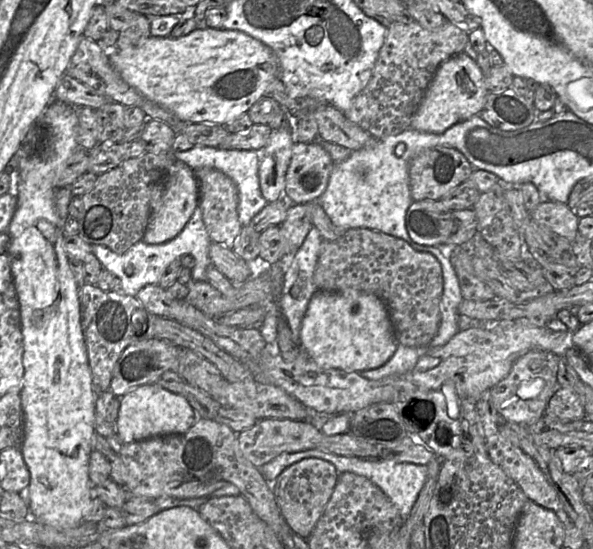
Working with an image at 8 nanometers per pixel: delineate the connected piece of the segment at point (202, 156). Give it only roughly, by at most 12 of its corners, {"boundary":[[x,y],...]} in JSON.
{"boundary":[[194,146],[171,152],[192,170],[214,168],[233,180],[242,227],[268,204],[261,151]]}

